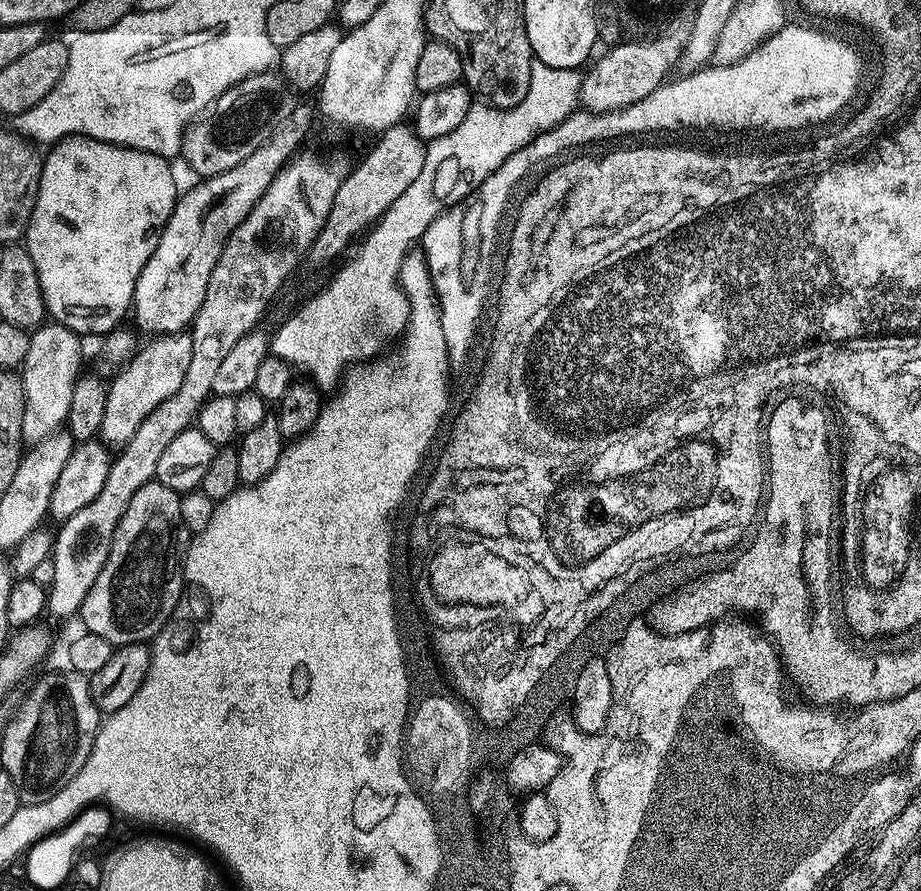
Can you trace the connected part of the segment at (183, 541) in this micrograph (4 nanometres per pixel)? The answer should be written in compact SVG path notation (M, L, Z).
M154 478L130 498L130 506L126 506L126 514L122 514L116 527L106 566L102 566L102 574L98 574L94 586L90 586L78 613L87 631L98 634L98 638L106 638L106 642L114 646L143 644L155 640L172 619L184 594L184 554L190 543L190 533L180 517L181 497L181 493L170 490L170 486L162 486Z

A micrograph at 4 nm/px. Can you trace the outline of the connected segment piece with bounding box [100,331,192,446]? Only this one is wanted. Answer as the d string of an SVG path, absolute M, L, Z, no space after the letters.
M187 331L160 334L149 340L152 341L145 348L143 345L123 365L122 372L112 384L107 385L106 414L102 418L100 436L111 445L123 446L127 440L134 438L134 430L138 430L148 415L158 410L158 406L162 406L162 402L166 402L166 398L182 386L182 378L186 378L186 369L190 367L192 337Z

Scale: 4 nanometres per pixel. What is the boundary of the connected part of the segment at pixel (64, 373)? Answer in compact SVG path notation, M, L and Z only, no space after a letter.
M55 322L45 323L31 333L28 354L22 363L26 415L21 432L30 442L44 440L67 421L74 388L82 372L80 340L79 333Z

